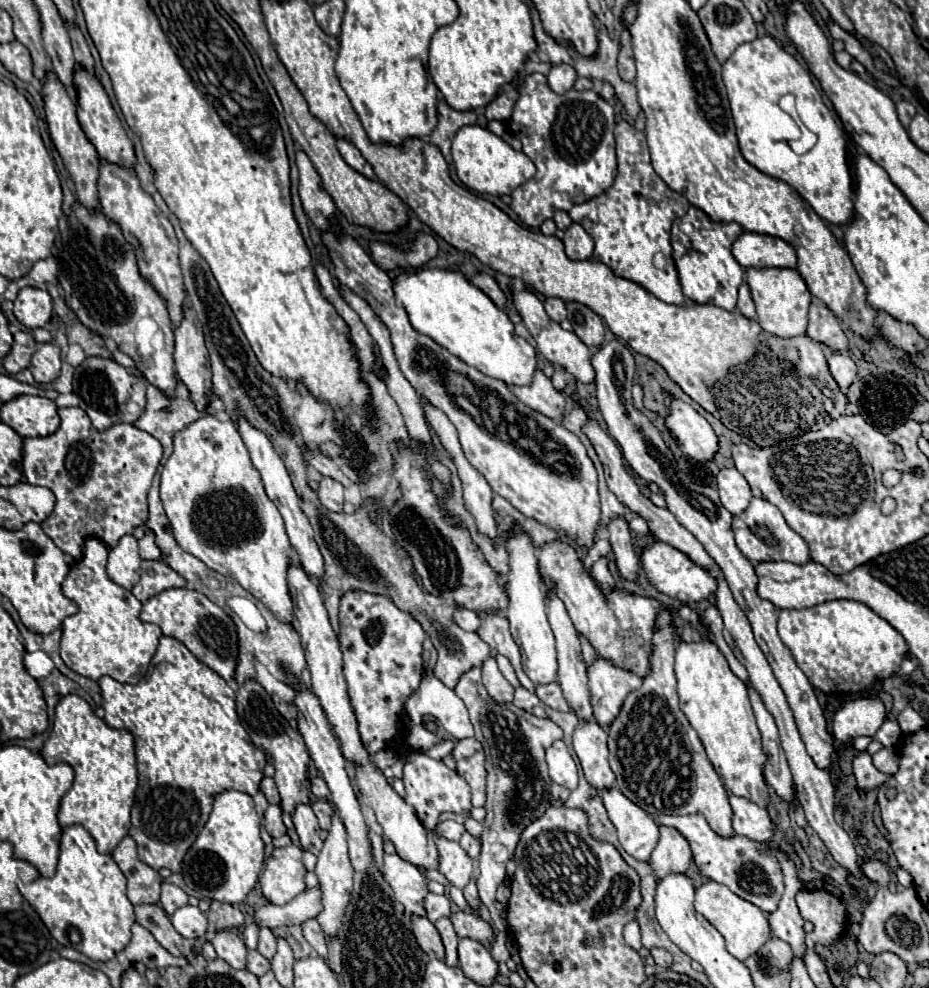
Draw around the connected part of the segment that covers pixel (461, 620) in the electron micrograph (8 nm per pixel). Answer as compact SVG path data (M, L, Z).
M456 608L454 620L462 630L470 630L470 632L476 632L480 626L480 616L468 608Z

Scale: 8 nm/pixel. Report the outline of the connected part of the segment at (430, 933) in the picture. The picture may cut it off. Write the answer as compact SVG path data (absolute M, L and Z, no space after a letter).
M412 916L412 932L420 944L420 948L430 956L430 958L444 958L444 946L440 940L440 934L436 932L436 926L424 918L424 916Z

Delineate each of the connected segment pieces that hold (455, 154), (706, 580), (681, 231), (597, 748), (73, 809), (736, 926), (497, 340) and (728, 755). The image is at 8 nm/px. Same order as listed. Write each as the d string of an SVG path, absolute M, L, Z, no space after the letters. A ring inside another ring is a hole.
M464 126L458 130L456 138L452 140L452 158L462 184L480 194L510 194L536 174L536 166L524 152L516 152L502 138L480 126Z
M656 542L656 544L648 546L642 552L642 566L644 566L646 576L650 578L650 582L654 584L654 588L658 592L678 600L680 604L688 604L690 606L690 604L708 600L712 594L716 594L716 578L706 568L700 568L684 552L672 548L670 544Z
M696 206L672 222L672 260L678 270L682 292L696 304L714 304L728 312L736 310L736 292L742 284L744 268L732 256L732 244L742 234L742 226L736 222L720 224L714 222L706 212Z
M580 720L574 730L574 750L586 780L596 790L614 786L616 778L608 766L606 732L596 720Z
M68 694L56 706L52 732L40 754L48 766L66 762L76 772L72 788L64 794L60 802L60 826L84 826L94 836L98 852L112 854L118 842L130 830L130 808L134 804L134 792L138 782L134 736L128 730L110 728L92 712L90 704L84 698Z
M712 880L702 884L696 890L694 908L724 936L726 950L738 960L746 960L750 954L754 954L770 938L770 926L768 926L766 914L758 906L754 906L754 904L742 900L740 896L736 896L734 892L730 892L730 888L724 884L718 884Z
M440 268L402 272L394 278L394 292L396 302L406 308L410 324L420 334L430 336L450 354L490 378L514 386L532 384L532 376L538 370L536 348L520 338L506 312L496 308L494 302L462 274Z
M704 638L700 642L680 640L676 646L676 666L680 708L698 732L714 770L724 780L732 794L746 796L758 806L766 808L770 802L768 786L762 776L766 754L762 752L760 732L748 700L744 682L730 670L726 656L720 652L716 642Z

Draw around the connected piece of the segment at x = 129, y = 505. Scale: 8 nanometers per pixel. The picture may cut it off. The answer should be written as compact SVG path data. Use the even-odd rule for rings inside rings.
M60 408L58 414L60 414L60 428L52 436L24 438L24 452L22 452L24 474L30 484L44 486L54 492L56 496L54 512L40 526L62 552L70 554L78 562L88 538L98 538L108 548L114 548L122 536L134 534L134 528L146 524L148 518L146 496L160 464L162 446L154 436L138 430L134 424L114 424L104 432L96 432L96 428L92 428L88 420L88 414L82 408ZM38 464L46 468L48 472L46 478L40 478L34 472Z

